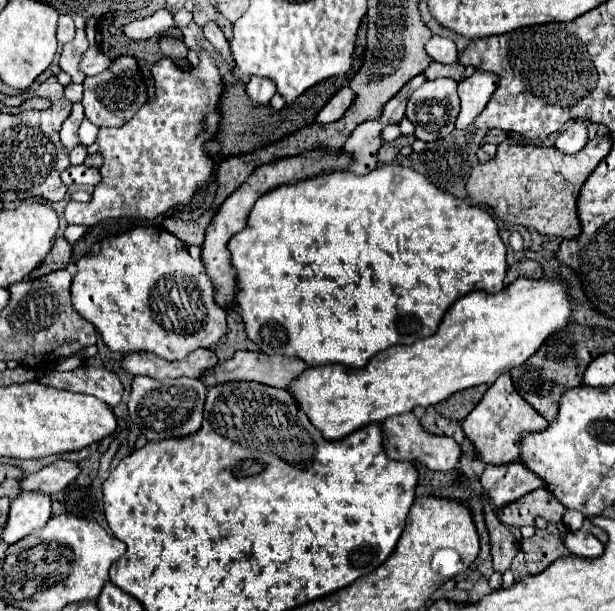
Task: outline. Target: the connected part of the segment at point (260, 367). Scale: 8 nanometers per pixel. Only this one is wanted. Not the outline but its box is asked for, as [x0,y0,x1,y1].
[200,350,308,388]

